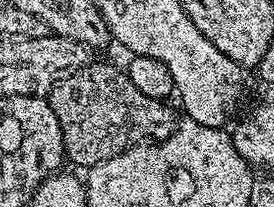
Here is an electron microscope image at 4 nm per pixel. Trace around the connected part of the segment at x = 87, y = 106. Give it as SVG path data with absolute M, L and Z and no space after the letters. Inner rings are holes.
M89 63L81 69L71 70L53 85L47 96L54 115L58 115L58 127L62 127L64 155L69 162L91 167L106 159L114 159L114 155L132 149L135 145L164 141L176 130L178 117L172 114L171 104L150 99L150 95L142 95L138 87L129 79L127 72L116 65L95 65Z

